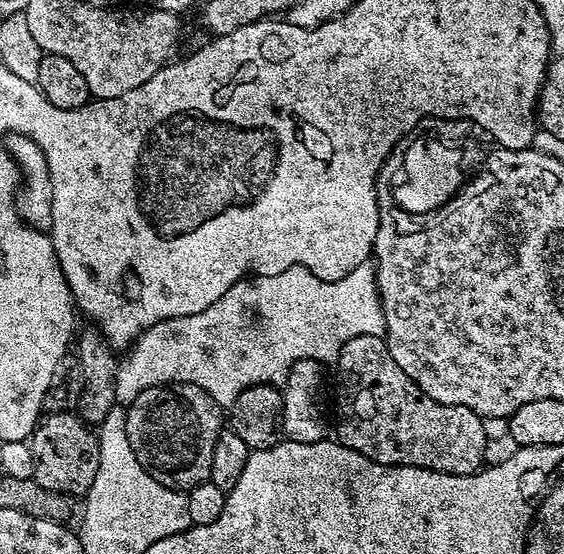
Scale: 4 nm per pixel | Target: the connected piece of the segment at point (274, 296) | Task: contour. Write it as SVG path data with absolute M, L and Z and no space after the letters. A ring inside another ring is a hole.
M369 262L362 263L356 269L352 269L352 273L348 273L331 283L316 277L307 267L289 267L284 269L284 273L276 273L275 275L254 275L238 280L236 285L232 285L232 289L228 289L228 293L224 293L224 297L220 297L220 301L208 305L208 309L203 309L201 313L192 313L188 317L171 315L170 318L147 327L145 333L139 339L133 340L132 348L134 347L134 351L128 352L126 360L123 358L118 364L118 373L112 379L114 397L119 404L128 405L138 394L149 387L161 387L164 383L191 383L200 389L204 389L204 393L212 396L223 409L229 409L232 401L236 401L236 397L240 397L240 393L244 393L244 389L248 389L252 385L260 385L261 383L285 384L287 377L290 376L290 369L296 361L316 359L319 363L326 365L329 364L329 359L330 362L337 360L340 349L352 337L360 337L361 335L385 336L385 333L386 322L382 316L382 297L378 293L378 286L374 280L374 269Z

